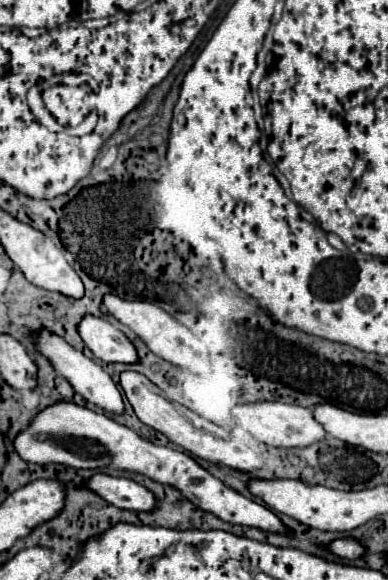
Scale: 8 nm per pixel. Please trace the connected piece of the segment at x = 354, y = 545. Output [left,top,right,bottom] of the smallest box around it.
[328,538,366,560]

